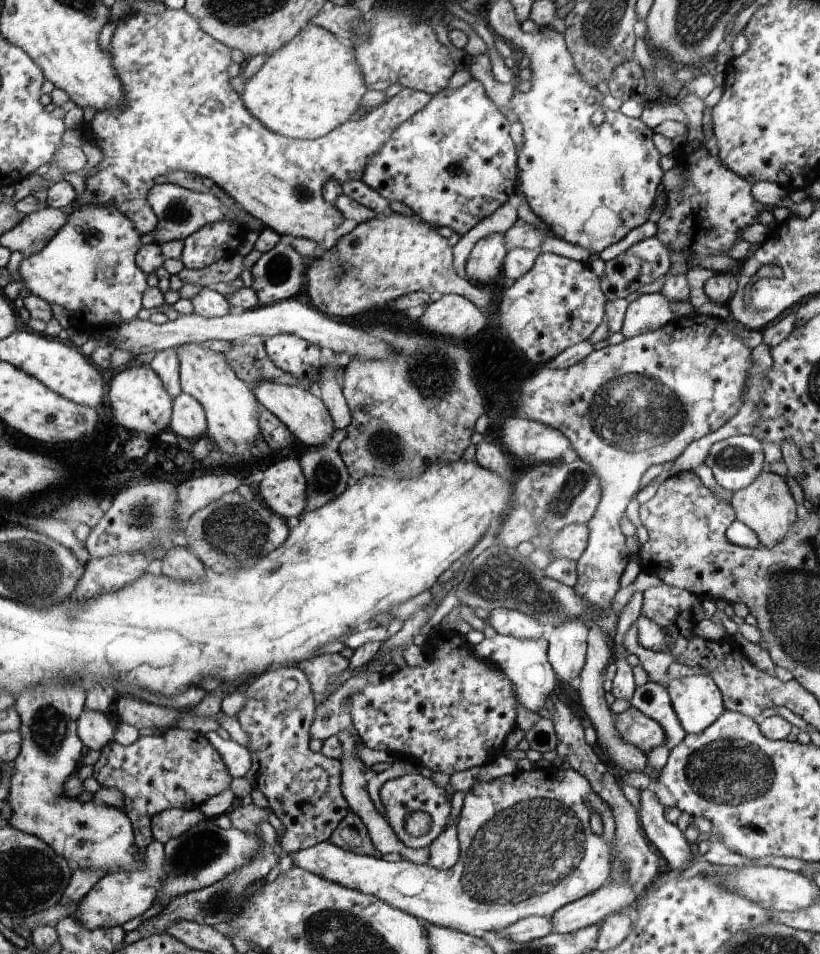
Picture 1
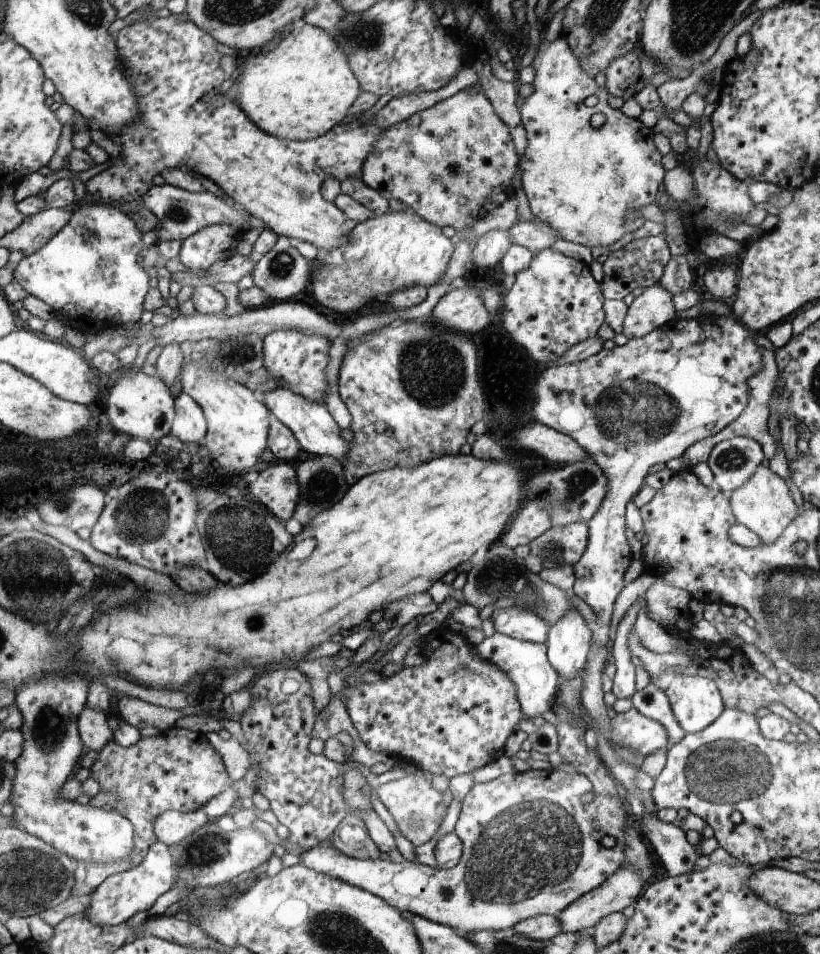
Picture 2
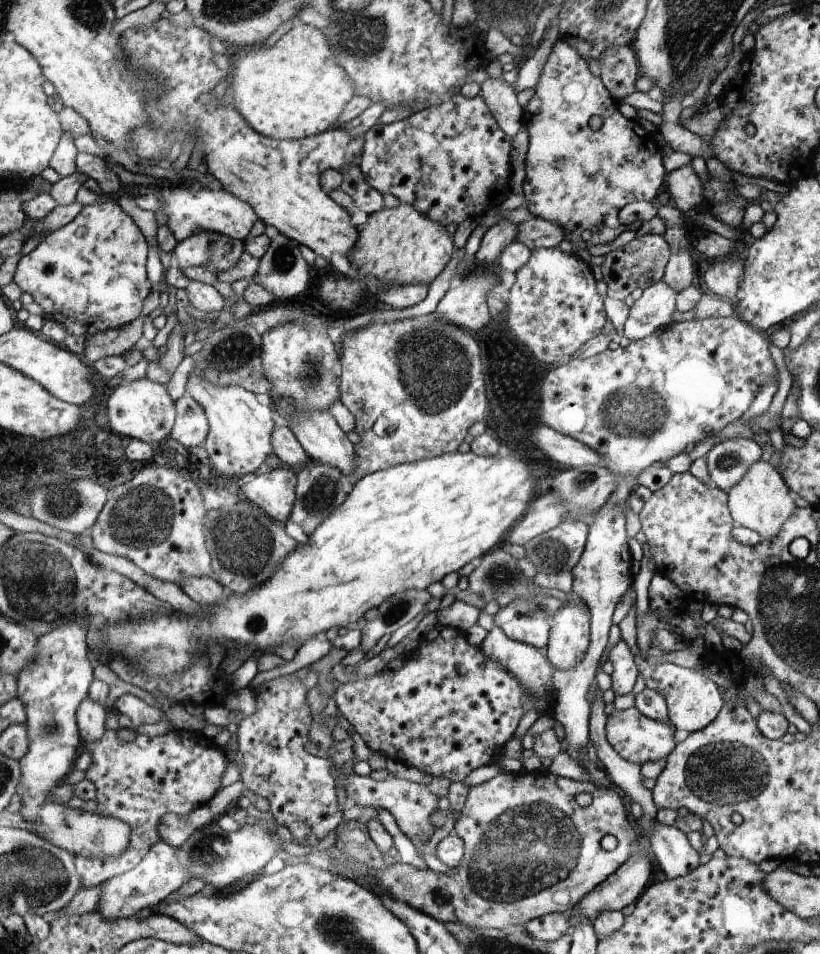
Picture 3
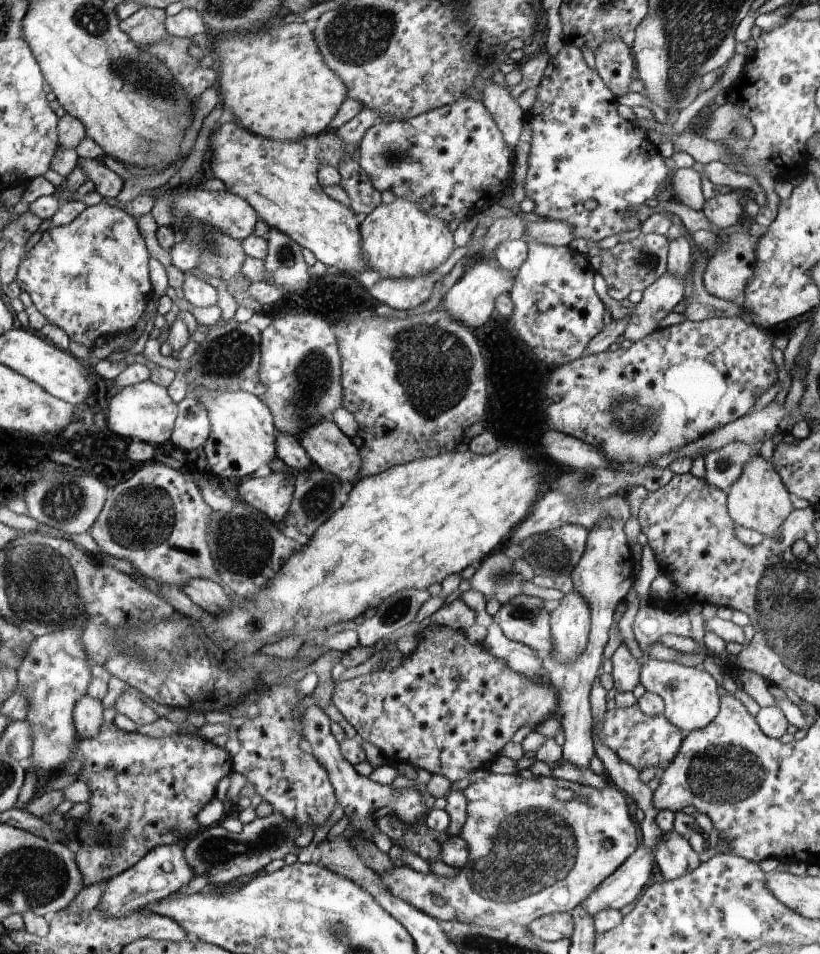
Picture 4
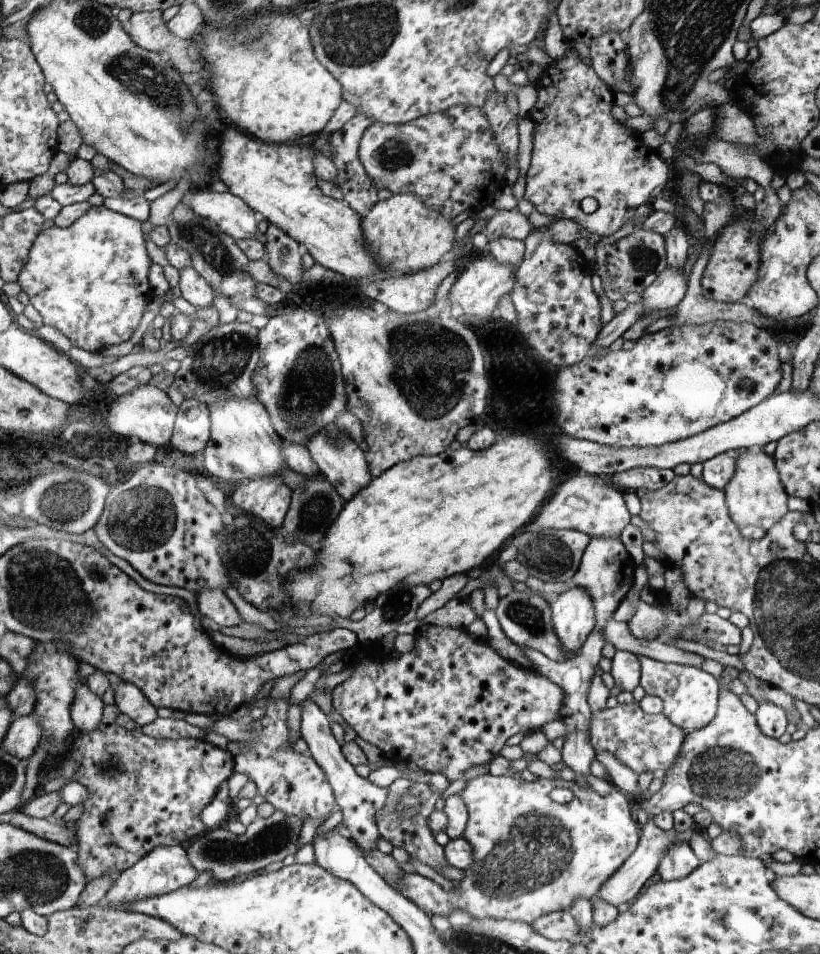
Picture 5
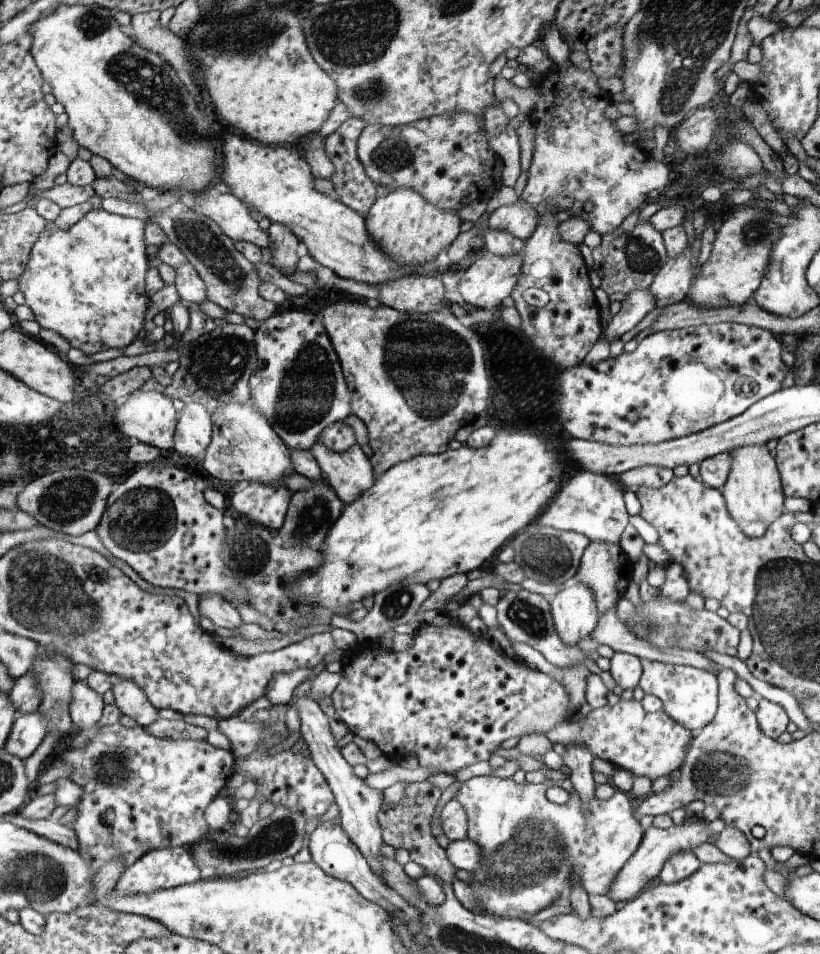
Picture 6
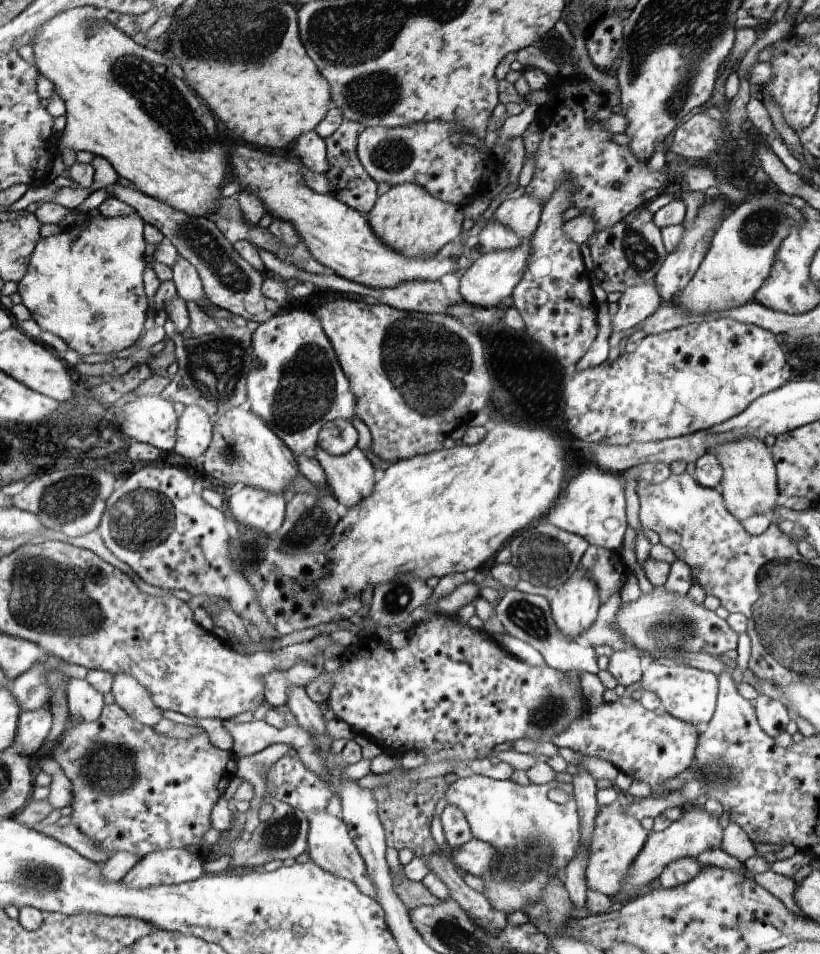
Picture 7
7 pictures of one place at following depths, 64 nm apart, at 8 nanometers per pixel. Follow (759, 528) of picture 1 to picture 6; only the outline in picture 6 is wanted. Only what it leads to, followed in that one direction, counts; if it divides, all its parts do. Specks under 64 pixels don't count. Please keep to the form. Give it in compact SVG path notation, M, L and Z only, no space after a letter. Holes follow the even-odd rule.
M757 444L757 446L741 446L735 448L729 454L729 474L727 480L721 488L721 494L725 498L725 506L731 514L731 518L745 528L749 522L765 522L767 526L771 522L775 522L781 514L781 488L779 488L779 480L781 476L779 470L775 470L777 462L773 462L773 458L769 456L769 452L765 450L765 444Z

